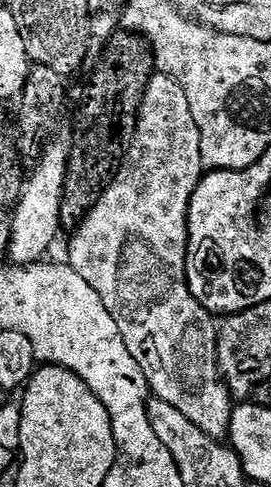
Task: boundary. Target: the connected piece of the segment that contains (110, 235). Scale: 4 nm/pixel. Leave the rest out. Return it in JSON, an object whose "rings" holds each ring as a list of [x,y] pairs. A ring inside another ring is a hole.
{"rings":[[[161,72],[155,73],[151,82],[147,86],[147,92],[142,101],[142,111],[138,114],[138,127],[134,133],[134,142],[130,146],[130,151],[126,153],[126,159],[122,161],[122,167],[118,170],[118,175],[110,182],[110,186],[100,196],[100,200],[88,212],[88,216],[73,231],[74,239],[70,242],[70,258],[68,264],[104,300],[104,308],[112,312],[112,320],[116,320],[116,328],[120,328],[120,336],[124,336],[124,344],[128,344],[128,352],[140,364],[140,368],[146,377],[146,385],[152,391],[153,397],[164,400],[172,404],[172,408],[184,412],[200,432],[219,440],[225,439],[230,432],[230,412],[232,409],[232,399],[230,389],[226,387],[226,381],[222,379],[222,373],[218,367],[218,328],[219,323],[215,315],[203,308],[200,300],[192,296],[190,285],[186,279],[186,245],[188,244],[188,208],[192,196],[196,192],[198,182],[202,178],[204,167],[202,165],[202,153],[200,152],[200,128],[196,128],[196,120],[192,120],[192,108],[188,108],[188,96],[184,96],[184,88],[176,80],[172,80],[168,75]]]}

